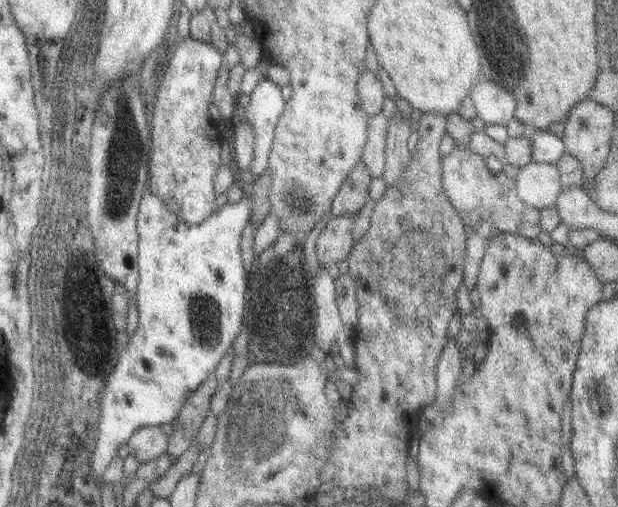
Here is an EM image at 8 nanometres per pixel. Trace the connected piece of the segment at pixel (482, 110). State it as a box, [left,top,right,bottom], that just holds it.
[468,77,514,126]

